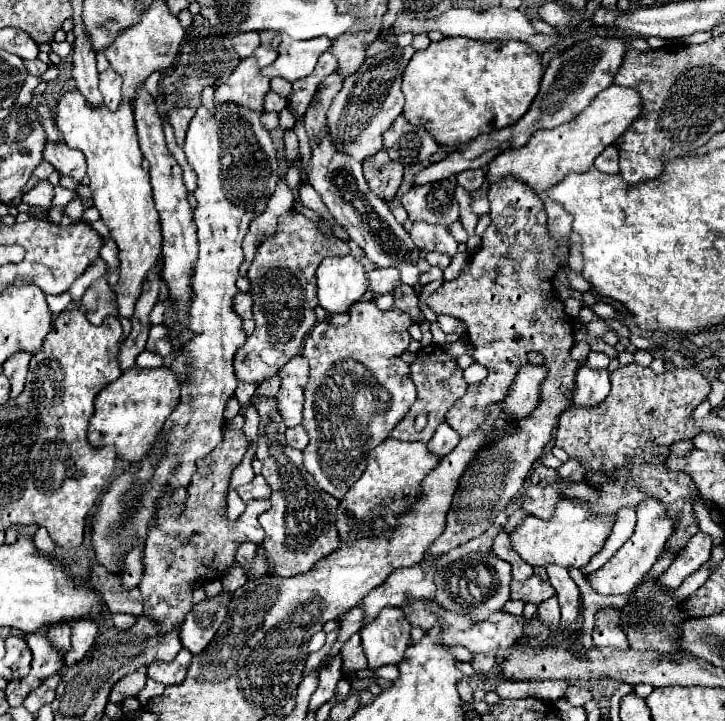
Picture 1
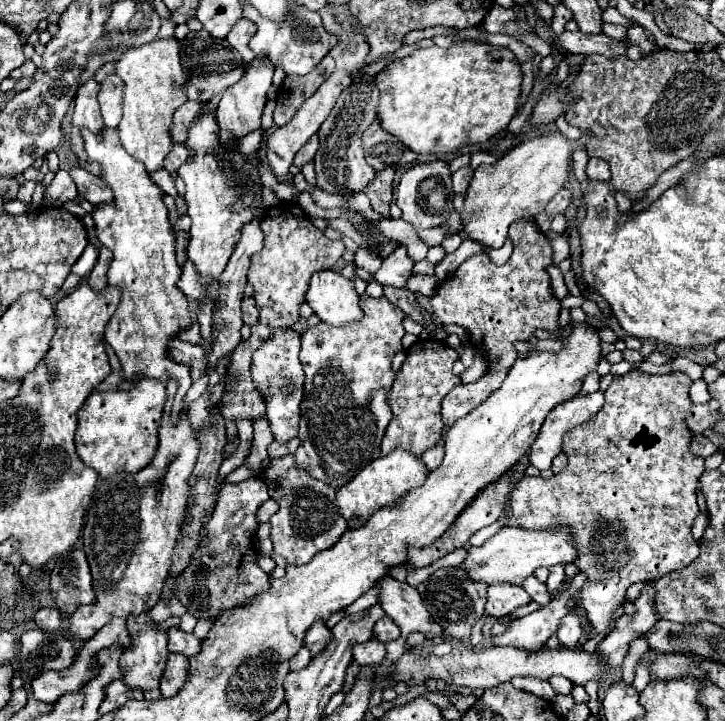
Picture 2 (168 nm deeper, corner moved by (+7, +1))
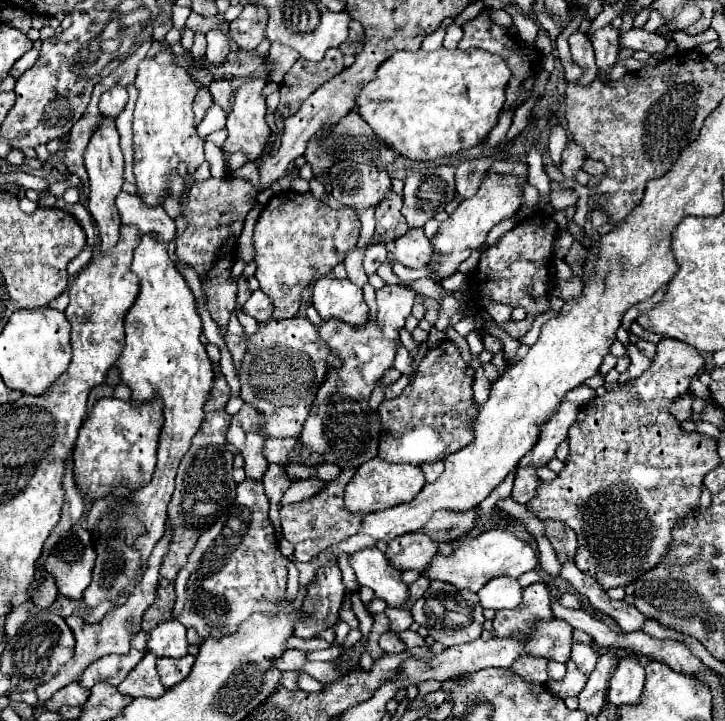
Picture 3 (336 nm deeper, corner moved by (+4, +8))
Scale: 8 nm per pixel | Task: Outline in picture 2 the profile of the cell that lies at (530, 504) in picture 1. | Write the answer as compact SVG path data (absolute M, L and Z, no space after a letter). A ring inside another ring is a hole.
M631 371L615 377L605 391L605 405L597 415L565 435L563 451L569 457L567 467L551 479L523 477L513 487L511 511L519 527L535 531L567 527L573 535L571 543L577 547L575 565L587 575L581 587L581 601L597 631L609 627L609 619L625 599L629 585L643 579L653 581L683 569L699 555L699 543L691 535L691 525L699 515L697 487L705 467L703 457L691 453L691 431L685 427L685 415L691 407L691 383L689 375L681 371L667 375Z

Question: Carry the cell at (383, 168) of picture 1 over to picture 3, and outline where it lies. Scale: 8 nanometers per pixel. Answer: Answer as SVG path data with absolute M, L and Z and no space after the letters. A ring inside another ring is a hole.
M392 190L376 206L376 232L374 232L376 242L390 242L406 234L408 224L400 208L402 208L402 198Z

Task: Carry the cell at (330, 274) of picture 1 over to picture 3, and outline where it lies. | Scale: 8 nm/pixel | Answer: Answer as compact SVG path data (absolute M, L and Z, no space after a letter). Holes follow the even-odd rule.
M324 276L312 284L312 304L318 314L328 318L340 318L352 326L366 324L368 304L362 298L362 288L350 280L338 280Z

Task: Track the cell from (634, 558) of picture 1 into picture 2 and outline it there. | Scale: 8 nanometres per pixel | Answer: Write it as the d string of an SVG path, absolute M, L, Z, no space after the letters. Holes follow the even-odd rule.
M577 573L569 585L563 583L563 591L557 599L553 599L547 607L541 607L539 611L509 623L503 635L489 639L489 645L515 647L531 653L543 651L547 647L547 641L557 633L563 615L567 615L569 607L575 605L575 597L579 595L583 583L585 583L585 573Z

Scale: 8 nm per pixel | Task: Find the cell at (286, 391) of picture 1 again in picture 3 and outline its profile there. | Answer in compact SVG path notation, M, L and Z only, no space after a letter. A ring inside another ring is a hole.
M294 316L286 320L268 320L248 338L248 352L240 370L240 396L266 416L266 436L296 438L330 366L336 366L336 356L318 340L318 332L308 318Z

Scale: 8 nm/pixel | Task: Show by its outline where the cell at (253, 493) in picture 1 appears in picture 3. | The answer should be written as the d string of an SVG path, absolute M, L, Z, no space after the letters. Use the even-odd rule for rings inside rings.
M248 478L240 482L236 500L228 512L200 534L188 556L188 564L178 572L174 618L184 626L194 626L200 638L232 634L252 612L276 612L276 600L286 592L288 558L278 550L276 534L268 520L268 508L270 502L262 484Z

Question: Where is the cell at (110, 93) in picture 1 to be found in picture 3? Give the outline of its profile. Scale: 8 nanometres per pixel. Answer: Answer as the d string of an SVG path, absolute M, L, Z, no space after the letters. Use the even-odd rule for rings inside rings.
M114 86L114 88L110 88L110 90L106 90L102 94L98 108L100 108L102 114L116 118L124 110L126 102L128 102L128 90L126 90L126 86Z

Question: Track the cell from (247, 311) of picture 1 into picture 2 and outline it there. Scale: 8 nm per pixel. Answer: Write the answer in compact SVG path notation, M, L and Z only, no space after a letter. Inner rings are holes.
M253 297L243 299L241 309L243 309L243 323L245 323L245 325L255 325L257 319L259 319L259 311L257 311L257 307L255 307L255 299L253 299Z

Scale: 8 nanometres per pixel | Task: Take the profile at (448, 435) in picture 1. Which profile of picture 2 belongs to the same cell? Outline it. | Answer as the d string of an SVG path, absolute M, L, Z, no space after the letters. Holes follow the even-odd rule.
M441 441L437 447L425 451L425 455L421 455L421 461L427 467L427 471L435 471L441 465L443 455L445 455L445 449L443 449L443 441Z

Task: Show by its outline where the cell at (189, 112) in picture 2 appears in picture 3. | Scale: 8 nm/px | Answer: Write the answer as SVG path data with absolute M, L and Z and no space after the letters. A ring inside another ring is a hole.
M208 88L198 90L196 98L194 98L194 124L200 124L202 118L206 116L206 110L212 106L212 96L208 92Z

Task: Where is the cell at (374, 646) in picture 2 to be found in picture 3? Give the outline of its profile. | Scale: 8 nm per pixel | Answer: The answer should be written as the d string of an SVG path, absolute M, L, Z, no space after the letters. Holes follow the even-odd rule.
M386 632L386 634L382 634L380 636L380 648L384 650L384 652L394 652L394 654L398 654L398 652L404 652L406 650L406 646L402 644L402 640L398 638L398 634L396 632Z

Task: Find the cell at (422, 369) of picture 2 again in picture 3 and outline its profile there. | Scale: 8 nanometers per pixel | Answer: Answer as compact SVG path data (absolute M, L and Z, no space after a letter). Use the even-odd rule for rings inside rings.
M444 340L436 348L428 350L414 374L414 380L390 400L378 406L382 418L382 436L378 456L386 462L424 464L446 458L448 454L464 448L472 442L468 422L476 414L472 404L472 378L466 376L466 362L458 348Z

